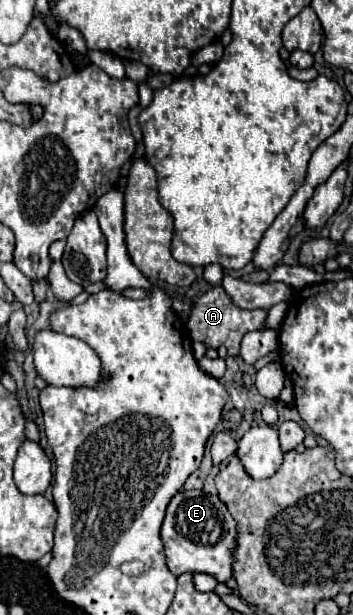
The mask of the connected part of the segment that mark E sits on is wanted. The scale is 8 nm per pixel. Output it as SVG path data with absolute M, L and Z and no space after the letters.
M201 489L177 493L167 507L161 539L165 545L167 567L175 577L181 573L207 573L215 577L217 583L227 583L233 577L237 529L235 519L217 495L203 493Z

